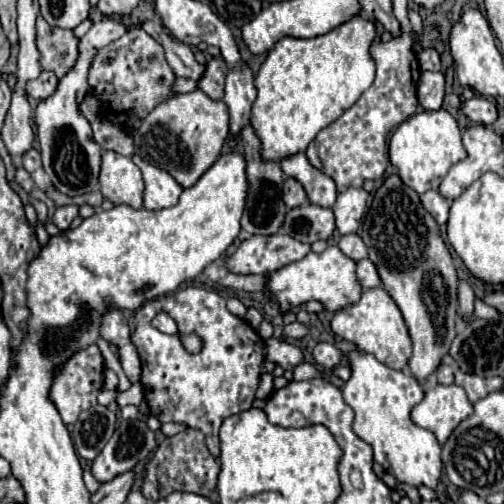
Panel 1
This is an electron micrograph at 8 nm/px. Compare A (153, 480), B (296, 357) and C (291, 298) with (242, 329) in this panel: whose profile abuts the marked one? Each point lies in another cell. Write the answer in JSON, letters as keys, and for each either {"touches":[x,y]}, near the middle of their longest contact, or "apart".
{"A":{"touches":[205,440]},"B":{"touches":[263,351]},"C":"apart"}

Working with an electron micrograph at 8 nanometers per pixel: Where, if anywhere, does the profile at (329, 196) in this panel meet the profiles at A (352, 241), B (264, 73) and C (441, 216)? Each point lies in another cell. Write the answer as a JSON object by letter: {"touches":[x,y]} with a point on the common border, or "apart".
{"A":"apart","B":{"touches":[291,156]},"C":"apart"}

